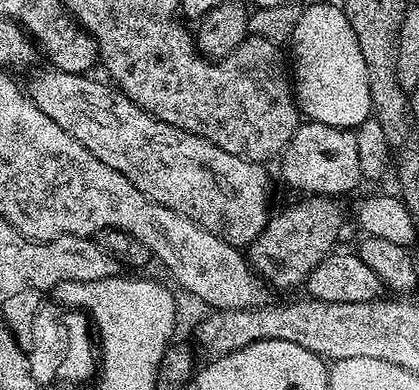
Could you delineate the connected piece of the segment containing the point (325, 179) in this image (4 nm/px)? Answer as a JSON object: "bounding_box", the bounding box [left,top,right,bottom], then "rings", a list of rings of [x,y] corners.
{"bounding_box":[279,123,361,198],"rings":[[[301,123],[292,136],[292,141],[282,153],[279,161],[284,180],[300,194],[311,194],[325,198],[340,198],[343,192],[352,192],[361,183],[358,170],[358,142],[355,131],[346,128]]]}

